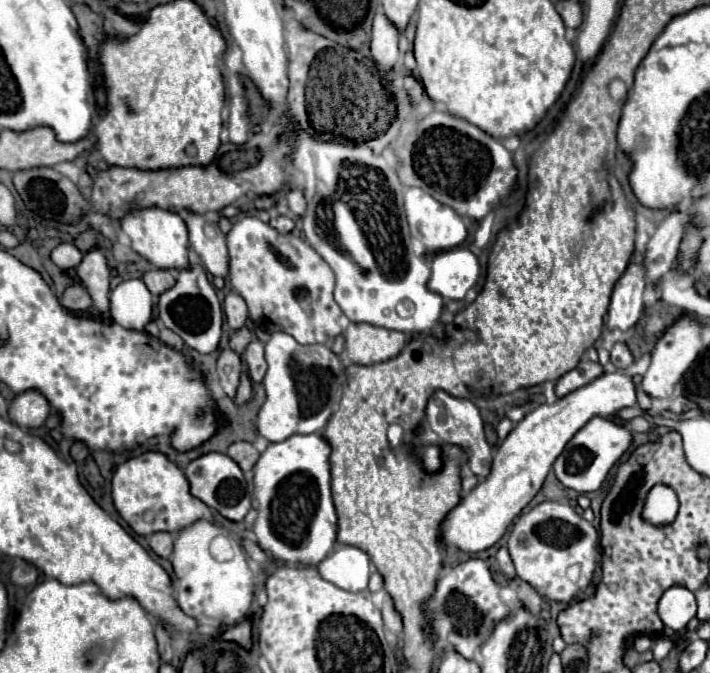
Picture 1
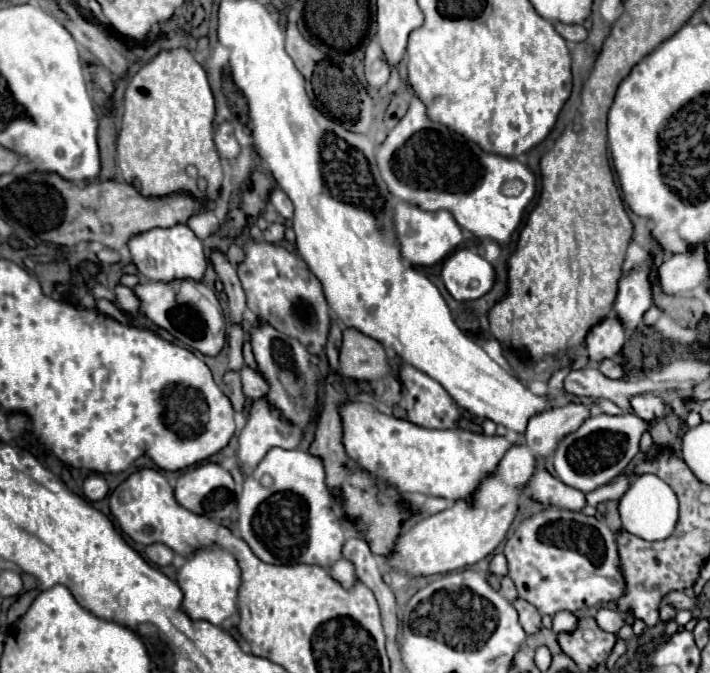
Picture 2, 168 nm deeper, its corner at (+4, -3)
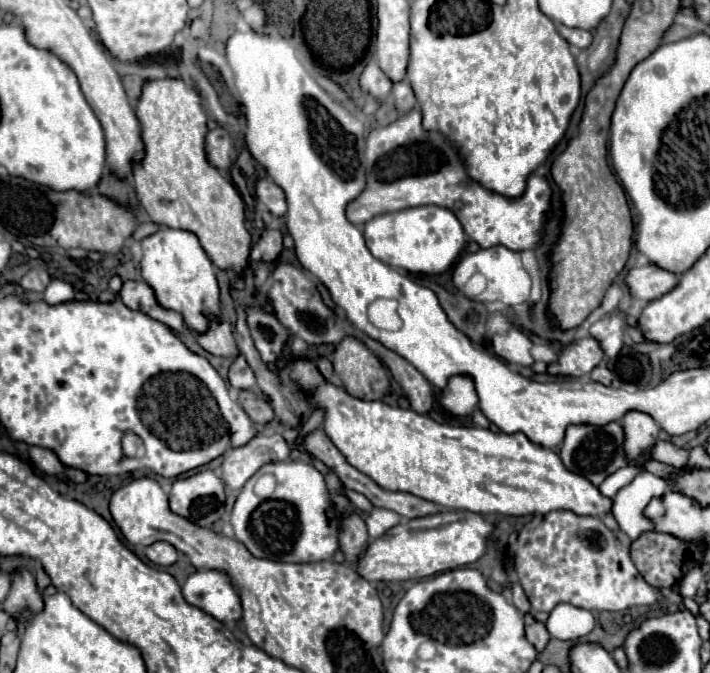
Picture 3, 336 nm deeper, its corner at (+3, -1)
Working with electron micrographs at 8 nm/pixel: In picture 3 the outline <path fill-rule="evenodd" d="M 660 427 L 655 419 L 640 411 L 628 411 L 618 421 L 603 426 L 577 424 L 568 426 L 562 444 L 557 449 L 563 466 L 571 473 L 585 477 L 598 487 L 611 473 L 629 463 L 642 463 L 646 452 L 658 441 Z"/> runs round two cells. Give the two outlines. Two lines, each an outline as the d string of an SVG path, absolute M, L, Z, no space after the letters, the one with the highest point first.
M628 411L620 419L624 429L624 448L629 463L642 463L646 452L658 441L660 427L655 419L640 411Z
M620 420L611 421L603 426L590 424L568 426L557 452L568 471L585 477L595 487L598 487L608 475L629 464L624 448L624 429Z

